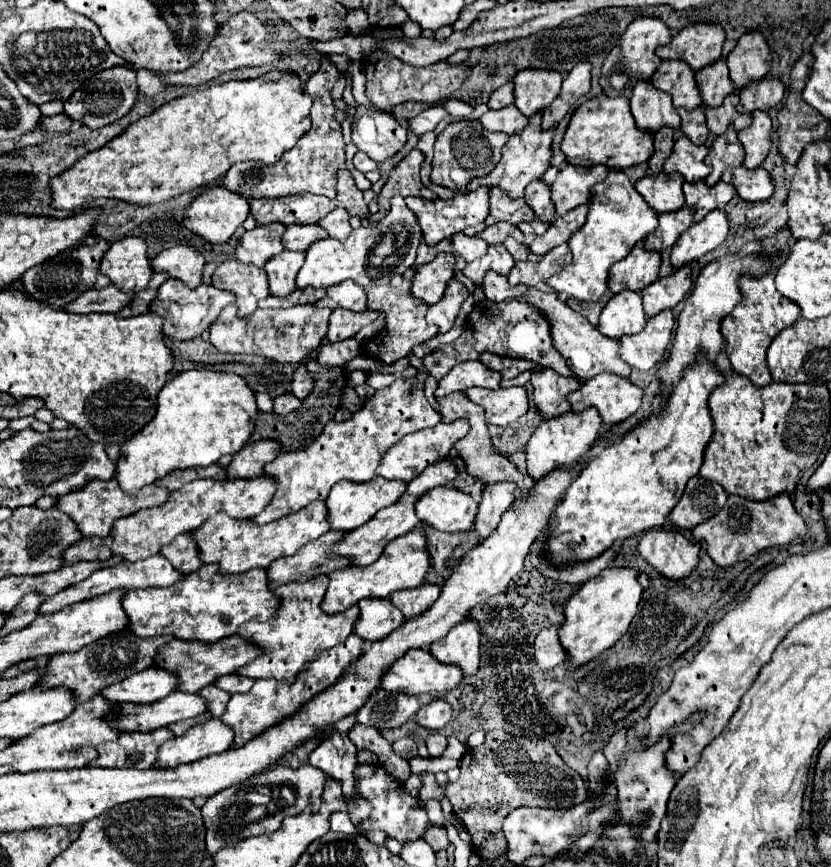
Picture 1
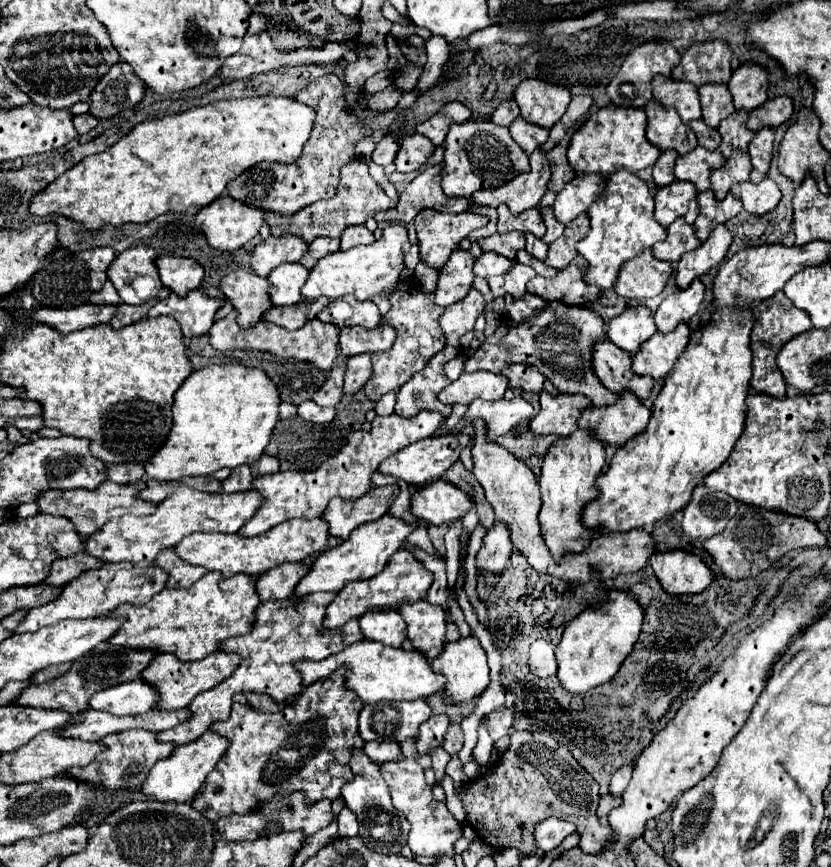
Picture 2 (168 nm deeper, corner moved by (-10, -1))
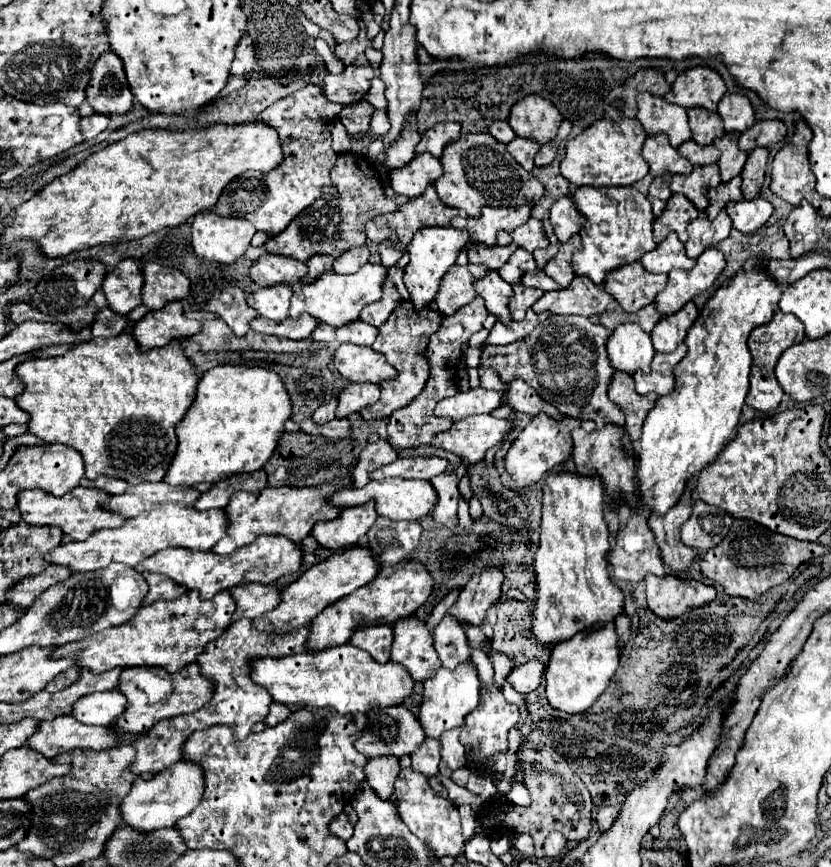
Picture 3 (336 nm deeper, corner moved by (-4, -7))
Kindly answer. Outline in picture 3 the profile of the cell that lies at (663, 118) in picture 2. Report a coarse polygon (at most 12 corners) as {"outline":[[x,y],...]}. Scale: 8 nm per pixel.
{"outline":[[664,134],[646,138],[642,158],[652,176],[688,176],[692,164]]}

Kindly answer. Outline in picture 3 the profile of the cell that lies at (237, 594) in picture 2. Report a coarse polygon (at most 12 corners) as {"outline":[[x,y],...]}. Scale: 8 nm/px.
{"outline":[[228,590],[142,606],[56,648],[94,674],[192,664],[230,626]]}

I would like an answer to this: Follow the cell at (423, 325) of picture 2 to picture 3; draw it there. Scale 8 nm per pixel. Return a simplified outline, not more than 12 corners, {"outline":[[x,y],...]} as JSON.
{"outline":[[404,300],[372,348],[398,370],[362,418],[390,418],[424,388],[442,316]]}

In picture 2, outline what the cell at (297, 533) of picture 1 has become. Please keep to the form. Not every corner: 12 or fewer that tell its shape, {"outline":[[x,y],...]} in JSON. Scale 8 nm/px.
{"outline":[[294,518],[252,538],[194,532],[190,564],[256,578],[324,550],[326,520]]}

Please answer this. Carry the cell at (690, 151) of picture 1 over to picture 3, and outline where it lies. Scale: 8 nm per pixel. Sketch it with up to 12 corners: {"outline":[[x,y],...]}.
{"outline":[[716,164],[694,166],[690,176],[672,176],[670,190],[704,210],[706,192],[720,184]]}

